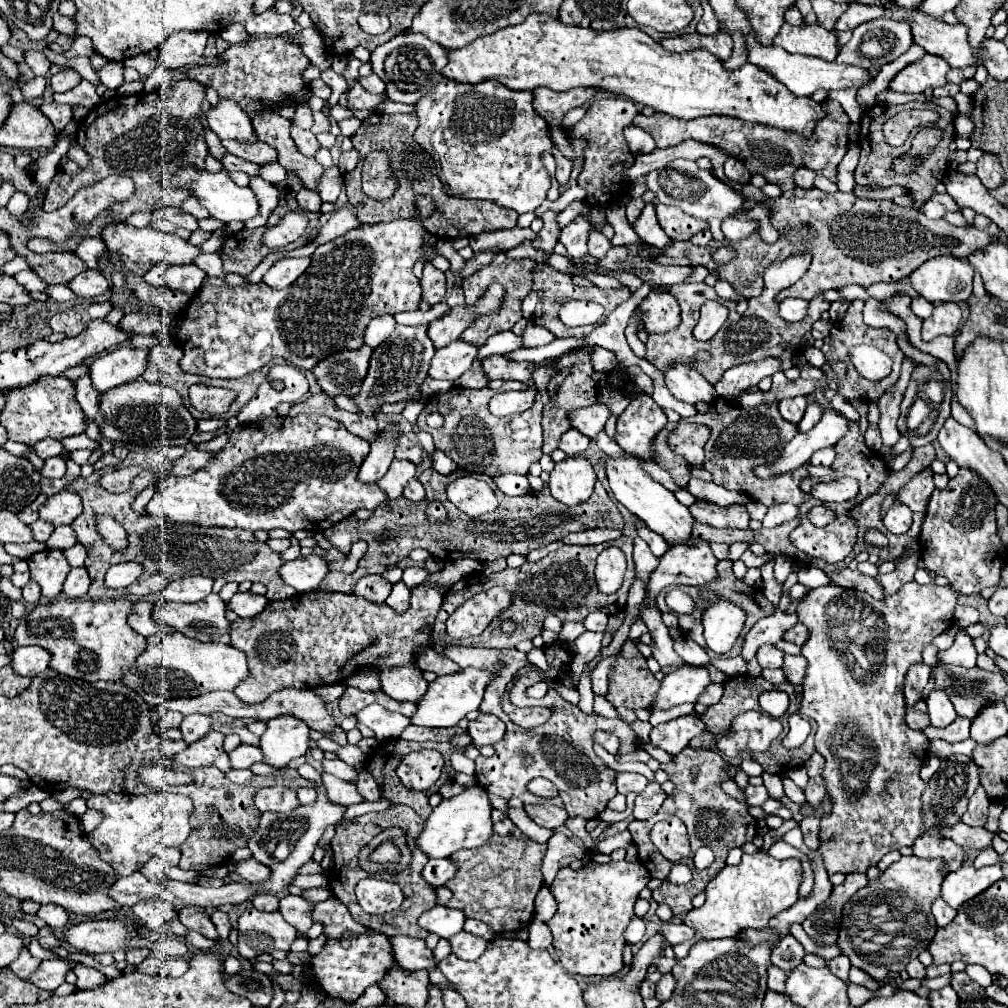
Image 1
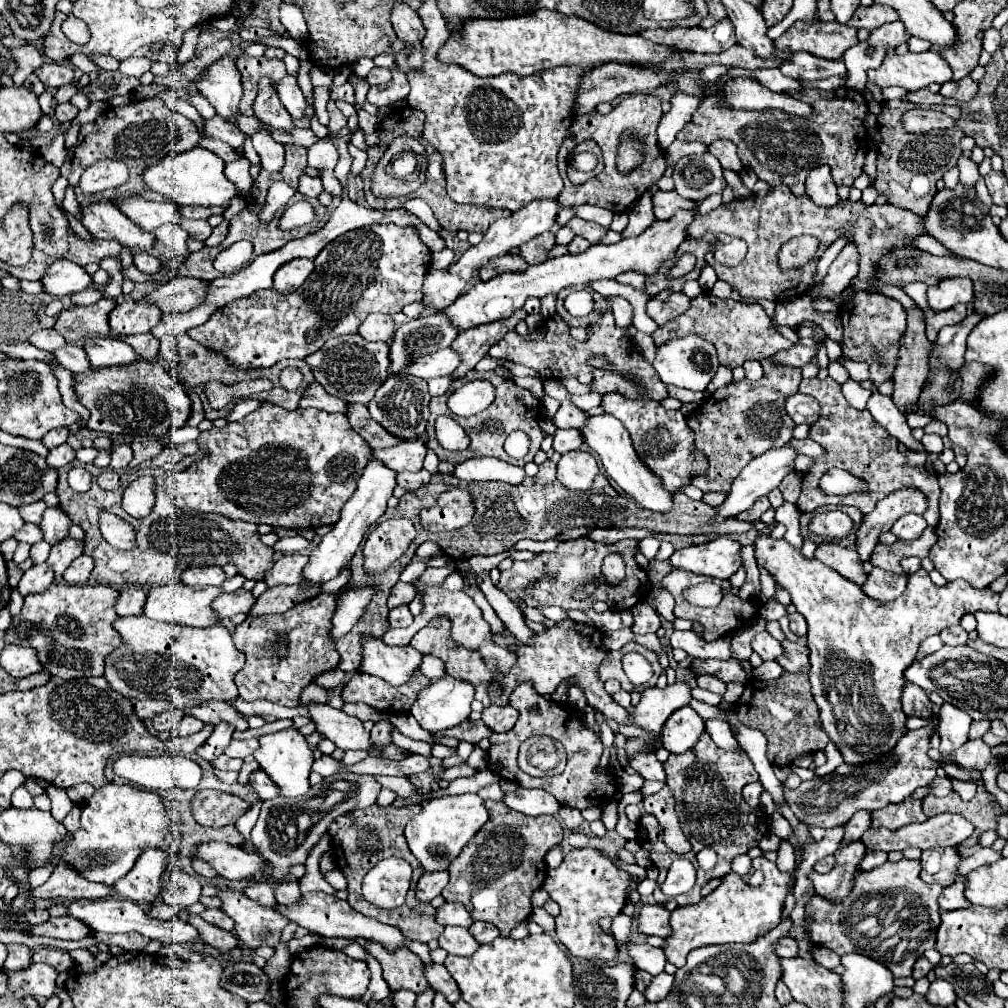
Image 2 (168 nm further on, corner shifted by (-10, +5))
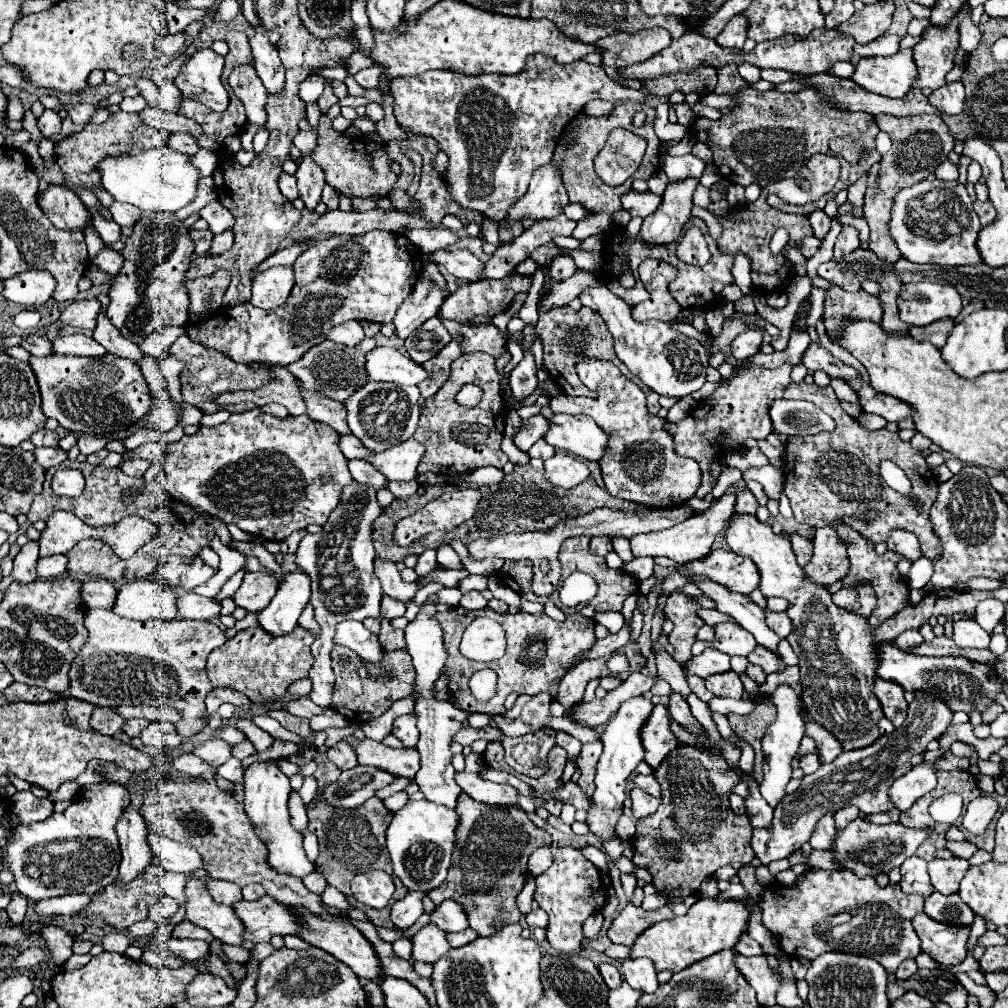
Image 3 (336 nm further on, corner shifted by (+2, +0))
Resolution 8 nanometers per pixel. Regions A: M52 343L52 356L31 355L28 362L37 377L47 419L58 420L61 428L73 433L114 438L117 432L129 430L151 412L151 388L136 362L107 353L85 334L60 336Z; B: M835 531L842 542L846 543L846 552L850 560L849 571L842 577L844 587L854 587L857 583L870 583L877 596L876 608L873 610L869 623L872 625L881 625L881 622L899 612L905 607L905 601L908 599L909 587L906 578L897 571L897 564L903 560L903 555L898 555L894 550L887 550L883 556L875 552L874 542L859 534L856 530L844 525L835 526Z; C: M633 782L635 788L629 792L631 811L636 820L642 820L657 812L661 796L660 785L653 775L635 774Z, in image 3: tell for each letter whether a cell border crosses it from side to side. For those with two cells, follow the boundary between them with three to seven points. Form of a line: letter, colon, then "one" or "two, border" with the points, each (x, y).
A: two, border (54, 353), (91, 357), (108, 353)
B: one
C: two, border (635, 787), (640, 787), (651, 795), (659, 797)

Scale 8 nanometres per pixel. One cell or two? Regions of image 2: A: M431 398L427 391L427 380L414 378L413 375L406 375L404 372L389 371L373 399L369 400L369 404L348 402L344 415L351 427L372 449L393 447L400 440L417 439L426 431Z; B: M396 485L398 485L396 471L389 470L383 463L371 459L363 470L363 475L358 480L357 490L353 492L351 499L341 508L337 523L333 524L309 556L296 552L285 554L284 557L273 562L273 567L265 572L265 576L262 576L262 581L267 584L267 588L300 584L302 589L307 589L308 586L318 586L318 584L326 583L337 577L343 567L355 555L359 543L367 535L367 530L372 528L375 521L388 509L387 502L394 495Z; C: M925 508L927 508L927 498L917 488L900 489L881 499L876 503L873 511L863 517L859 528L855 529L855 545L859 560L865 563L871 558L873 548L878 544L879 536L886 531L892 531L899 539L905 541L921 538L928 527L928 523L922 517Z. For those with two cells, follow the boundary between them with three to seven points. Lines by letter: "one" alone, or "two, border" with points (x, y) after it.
A: two, border (366, 405), (365, 408), (368, 414), (399, 440)
B: two, border (308, 556), (301, 569), (300, 583)
C: two, border (921, 515), (915, 513), (903, 514), (890, 527), (890, 530)

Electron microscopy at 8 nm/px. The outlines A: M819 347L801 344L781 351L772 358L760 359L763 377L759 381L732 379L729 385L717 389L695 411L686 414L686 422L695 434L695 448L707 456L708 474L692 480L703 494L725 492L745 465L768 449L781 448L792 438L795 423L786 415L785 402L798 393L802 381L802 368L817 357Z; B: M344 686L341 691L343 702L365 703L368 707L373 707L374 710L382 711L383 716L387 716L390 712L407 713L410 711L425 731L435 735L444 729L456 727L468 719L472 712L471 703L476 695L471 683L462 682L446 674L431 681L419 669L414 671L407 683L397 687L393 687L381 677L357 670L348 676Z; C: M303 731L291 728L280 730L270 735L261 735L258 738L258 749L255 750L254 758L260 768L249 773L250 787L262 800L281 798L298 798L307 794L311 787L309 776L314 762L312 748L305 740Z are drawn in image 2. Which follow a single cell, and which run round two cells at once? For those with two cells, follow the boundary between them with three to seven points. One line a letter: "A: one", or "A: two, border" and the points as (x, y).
A: two, border (771, 358), (776, 362), (787, 363), (790, 366), (801, 368)
B: two, border (432, 682), (418, 693), (415, 701), (410, 706), (410, 710)
C: two, border (260, 767), (272, 781), (278, 795)

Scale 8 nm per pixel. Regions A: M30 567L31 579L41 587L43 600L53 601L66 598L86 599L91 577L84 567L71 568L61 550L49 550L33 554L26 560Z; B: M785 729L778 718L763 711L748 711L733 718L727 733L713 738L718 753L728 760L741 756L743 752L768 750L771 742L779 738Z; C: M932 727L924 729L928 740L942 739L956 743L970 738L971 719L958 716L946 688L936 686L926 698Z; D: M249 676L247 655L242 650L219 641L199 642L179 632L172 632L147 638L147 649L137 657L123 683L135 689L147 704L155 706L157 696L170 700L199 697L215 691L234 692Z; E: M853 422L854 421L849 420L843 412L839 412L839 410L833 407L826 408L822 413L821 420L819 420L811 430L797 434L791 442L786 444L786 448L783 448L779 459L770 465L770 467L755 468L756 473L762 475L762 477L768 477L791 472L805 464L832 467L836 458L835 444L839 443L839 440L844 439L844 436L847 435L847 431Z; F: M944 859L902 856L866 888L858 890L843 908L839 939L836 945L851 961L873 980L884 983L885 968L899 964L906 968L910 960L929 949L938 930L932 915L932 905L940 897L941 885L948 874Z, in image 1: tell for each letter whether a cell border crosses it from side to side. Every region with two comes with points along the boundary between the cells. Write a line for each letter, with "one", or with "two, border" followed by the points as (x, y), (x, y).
A: two, border (72, 568), (62, 583), (63, 595)
B: one
C: two, border (957, 714), (949, 725), (932, 727)
D: one
E: two, border (833, 447), (827, 446), (814, 452), (808, 460), (809, 463)
F: one

